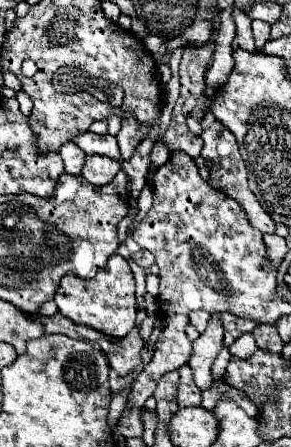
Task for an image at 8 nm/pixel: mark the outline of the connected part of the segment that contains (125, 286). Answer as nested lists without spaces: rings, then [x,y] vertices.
[[[119,254],[111,256],[107,266],[101,272],[97,272],[97,276],[91,280],[81,280],[73,274],[67,274],[57,288],[55,304],[59,306],[59,312],[65,318],[73,320],[75,324],[89,326],[113,338],[125,338],[129,330],[135,326],[135,318],[137,318],[135,280],[127,260],[121,258]]]

